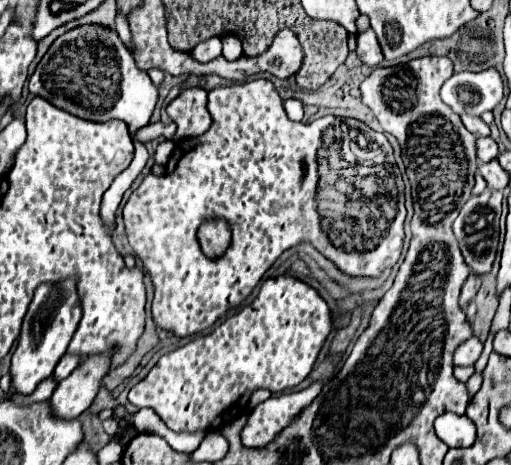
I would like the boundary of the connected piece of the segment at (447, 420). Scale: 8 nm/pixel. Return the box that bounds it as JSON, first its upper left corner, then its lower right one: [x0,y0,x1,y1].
[434,412,476,448]

